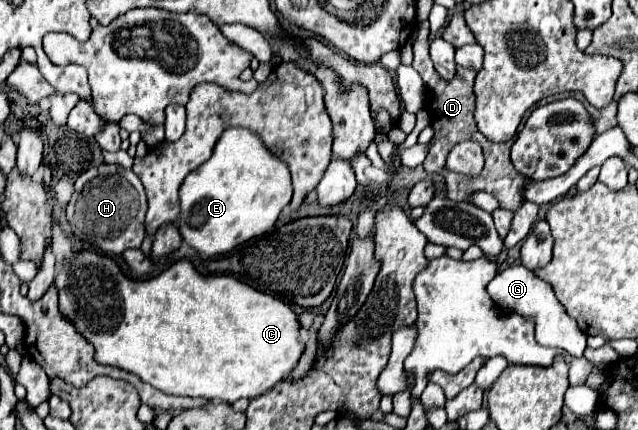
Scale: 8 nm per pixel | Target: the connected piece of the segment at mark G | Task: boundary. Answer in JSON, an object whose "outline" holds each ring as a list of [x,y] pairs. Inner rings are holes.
{"outline":[[[523,265],[517,267],[507,267],[505,271],[497,273],[497,277],[489,283],[487,287],[491,299],[507,311],[515,311],[519,315],[525,315],[535,321],[535,331],[537,331],[537,341],[545,347],[555,347],[571,357],[583,357],[583,351],[587,347],[587,335],[577,327],[577,321],[571,319],[563,305],[557,301],[555,291],[551,289],[549,283],[541,281],[537,275],[533,275],[529,269]]]}

